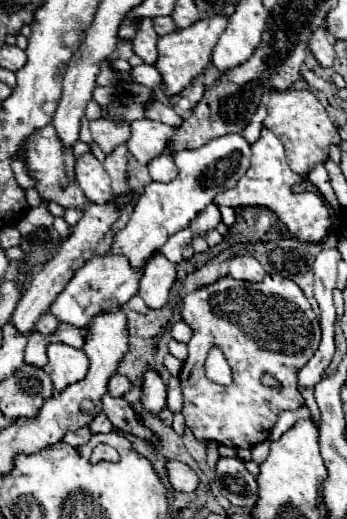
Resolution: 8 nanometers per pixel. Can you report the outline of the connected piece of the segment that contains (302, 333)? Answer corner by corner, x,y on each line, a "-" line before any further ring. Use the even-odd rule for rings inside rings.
267,274
263,282
239,282
229,276
219,282
199,288
183,300
183,320
193,328
193,338
189,340
189,356
183,362
179,374
183,390
183,416
187,428
201,442
215,442
227,448
253,448
269,438
269,430
275,426
277,418
285,410
295,410
303,404
303,396
297,388
297,372
313,358
321,342
321,326
317,314
311,310
303,290
279,274
-
211,346
219,346
233,370
233,384
219,386
207,380
203,364
-
263,372
271,372
281,382
281,390
273,392
261,384

